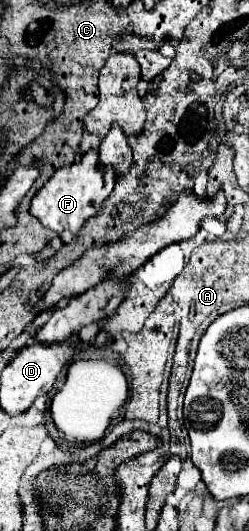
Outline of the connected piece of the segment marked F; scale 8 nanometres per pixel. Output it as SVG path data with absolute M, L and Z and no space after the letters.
M90 149L88 153L82 153L80 159L70 167L60 167L54 171L50 181L34 195L30 213L48 229L62 233L64 229L70 229L72 233L78 233L86 219L94 217L100 211L100 205L110 197L114 189L116 173L108 169L108 173L98 163L98 151Z

